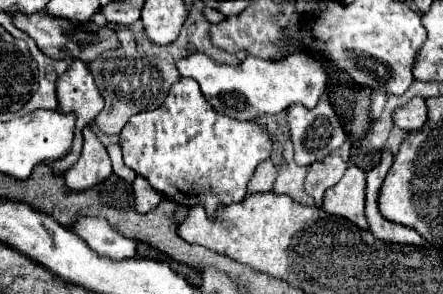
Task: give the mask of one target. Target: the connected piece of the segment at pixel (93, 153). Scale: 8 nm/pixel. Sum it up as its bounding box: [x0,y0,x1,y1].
[64,127,112,191]

